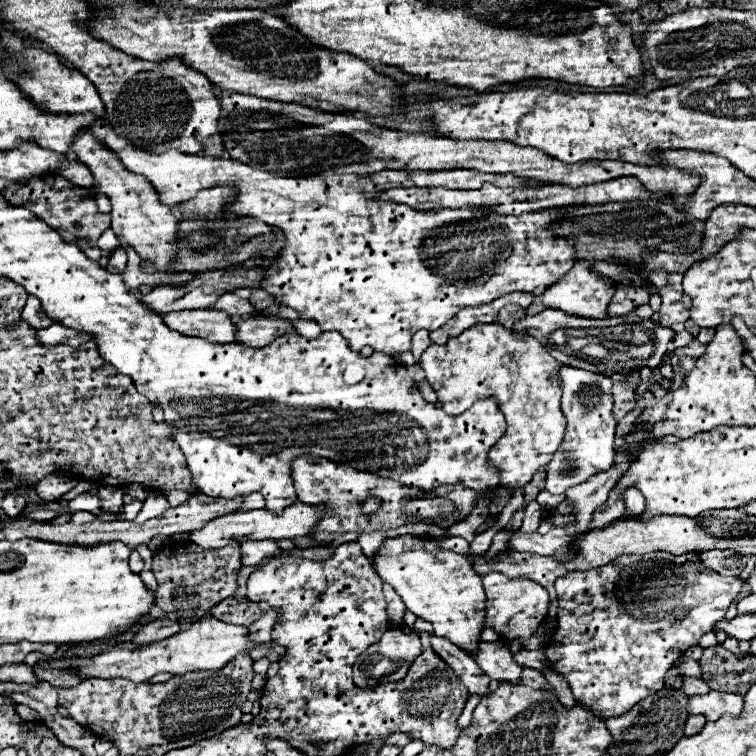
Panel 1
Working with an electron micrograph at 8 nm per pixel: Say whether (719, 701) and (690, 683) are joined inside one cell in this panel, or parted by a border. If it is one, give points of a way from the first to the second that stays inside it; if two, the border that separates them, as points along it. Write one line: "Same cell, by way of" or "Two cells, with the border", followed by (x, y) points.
Two cells, with the border (690, 697), (696, 695), (705, 695), (711, 691)

